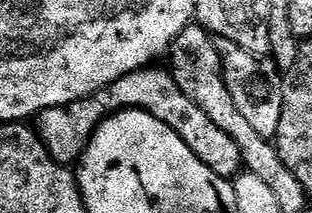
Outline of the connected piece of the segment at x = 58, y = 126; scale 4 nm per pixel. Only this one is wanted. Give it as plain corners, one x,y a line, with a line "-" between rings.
156,69
135,70
122,76
117,82
112,82
109,86
104,86
96,93
88,95
87,98
79,98
77,102
71,102
69,106
55,106
49,110
41,110
35,119
34,129
53,160
66,167
79,163
80,155
84,153
92,134
104,119
117,110
145,110
158,120
162,120
162,124
174,128
174,132
178,132
178,136
186,140
190,152
194,152
198,160
206,164
206,168
218,172
218,176
223,178
235,179
242,170
238,144
234,144
234,140
230,140
230,136
226,136
226,132
218,128
218,124
210,121
180,91
167,69

